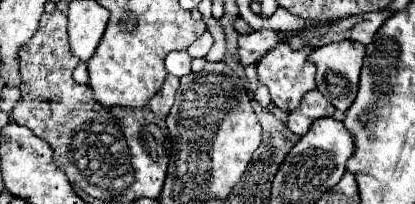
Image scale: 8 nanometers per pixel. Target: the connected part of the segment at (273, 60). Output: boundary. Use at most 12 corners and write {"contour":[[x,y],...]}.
{"contour":[[280,39],[256,61],[272,103],[298,107],[316,89],[312,47]]}

